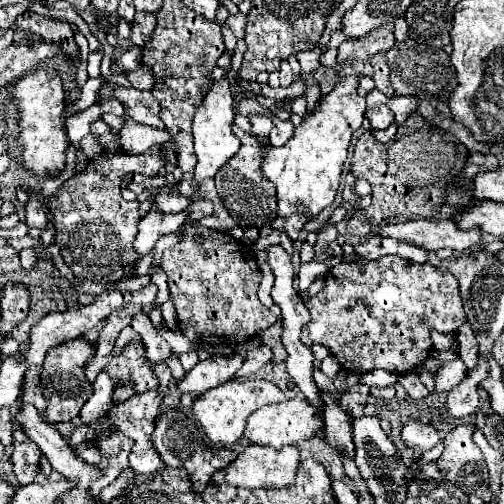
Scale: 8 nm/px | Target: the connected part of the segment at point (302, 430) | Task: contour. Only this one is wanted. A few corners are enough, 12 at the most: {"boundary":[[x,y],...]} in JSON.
{"boundary":[[288,399],[254,411],[244,439],[282,449],[318,435],[318,409]]}

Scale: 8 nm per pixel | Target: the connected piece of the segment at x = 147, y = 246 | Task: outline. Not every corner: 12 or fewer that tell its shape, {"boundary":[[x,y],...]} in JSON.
{"boundary":[[156,205],[138,221],[134,249],[144,257],[178,231],[188,209],[162,213]]}

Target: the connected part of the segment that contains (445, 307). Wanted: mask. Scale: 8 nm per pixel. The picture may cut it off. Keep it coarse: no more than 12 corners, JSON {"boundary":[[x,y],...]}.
{"boundary":[[400,255],[332,267],[300,341],[408,373],[466,321],[456,277]]}

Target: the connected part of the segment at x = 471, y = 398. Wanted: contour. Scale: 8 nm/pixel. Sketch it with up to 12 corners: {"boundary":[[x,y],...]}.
{"boundary":[[478,355],[472,373],[446,397],[450,417],[468,417],[478,407],[478,385],[490,365]]}

